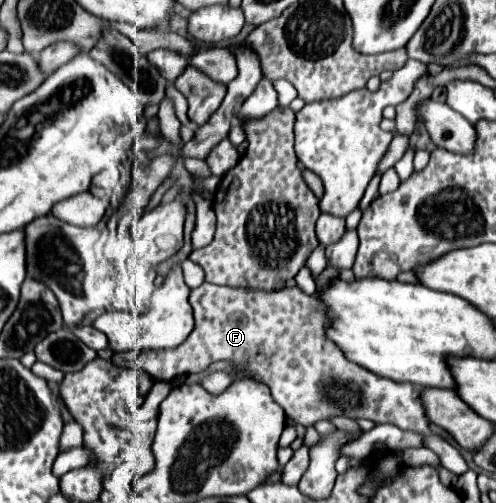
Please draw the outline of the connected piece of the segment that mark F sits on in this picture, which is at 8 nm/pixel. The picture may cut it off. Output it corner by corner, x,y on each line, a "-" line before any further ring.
204,282
190,292
190,304
194,310
194,330
190,336
176,348
166,350
146,350
146,352
116,352
112,362
122,368
138,368
150,374
154,380
170,382
176,376
200,374
212,362
228,360
236,370
246,370
248,376
266,384
272,390
272,398
284,408
286,416
302,426
314,426
318,420
330,420
334,416
348,416
352,420
368,418
376,424
394,424
402,430
422,432
426,436
426,446
436,446
438,436
428,430
428,418
420,404
420,390
408,382
392,382
380,378
370,370
346,360
336,344
332,344
324,332
328,322
324,320
324,310
314,296
304,294
298,286
280,288
274,292
250,290
250,288
232,288
216,286

